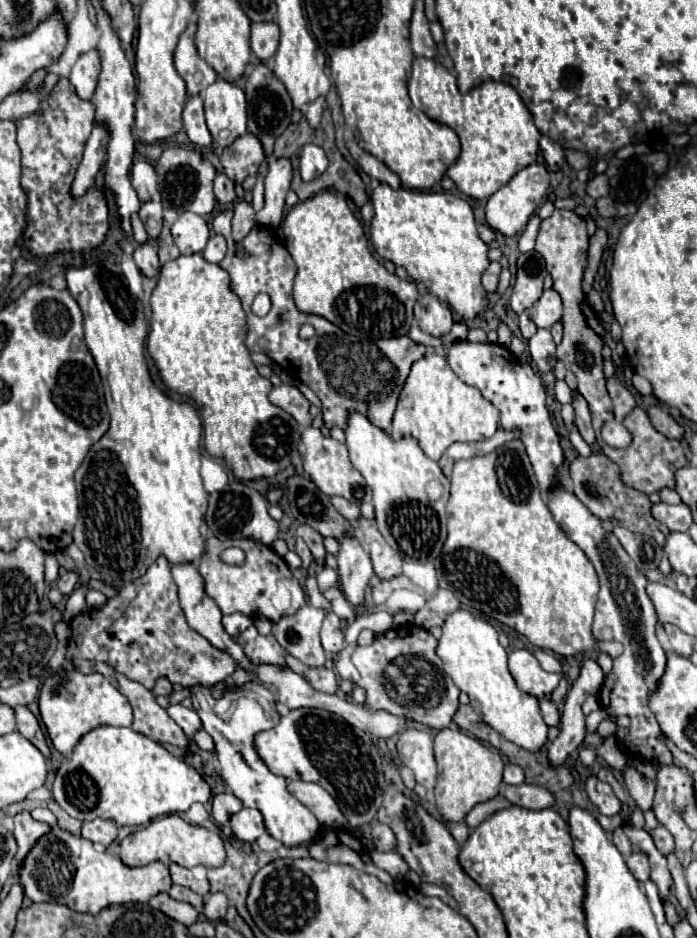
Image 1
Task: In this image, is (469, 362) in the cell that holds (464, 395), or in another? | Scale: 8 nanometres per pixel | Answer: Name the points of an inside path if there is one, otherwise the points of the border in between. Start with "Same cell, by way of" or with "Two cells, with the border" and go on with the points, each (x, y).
Two cells, with the border (444, 354), (451, 370), (465, 384), (477, 388), (483, 395), (483, 398), (497, 408), (500, 414), (499, 426)

